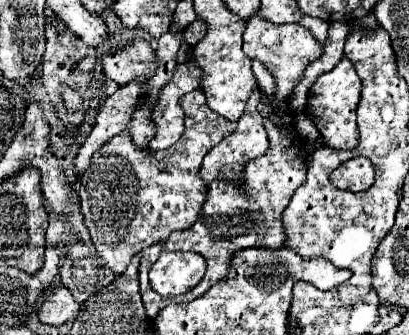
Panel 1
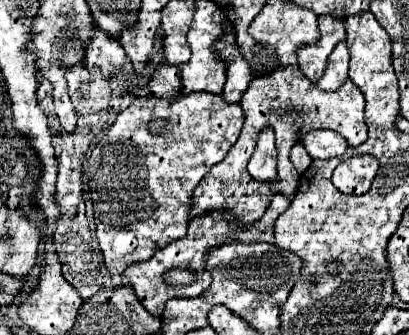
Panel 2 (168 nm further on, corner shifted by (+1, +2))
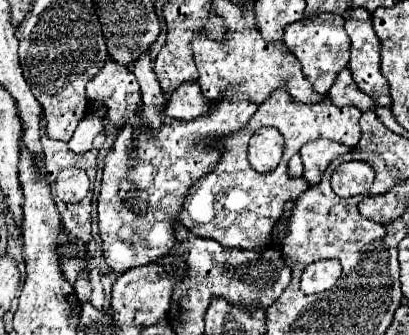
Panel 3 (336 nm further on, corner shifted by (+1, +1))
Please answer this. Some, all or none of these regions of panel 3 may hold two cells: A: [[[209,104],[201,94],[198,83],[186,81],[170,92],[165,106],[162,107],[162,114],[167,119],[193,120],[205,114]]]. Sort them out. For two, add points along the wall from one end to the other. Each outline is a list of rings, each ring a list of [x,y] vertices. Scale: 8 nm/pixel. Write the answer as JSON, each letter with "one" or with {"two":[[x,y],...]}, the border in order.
{"A":"one"}

